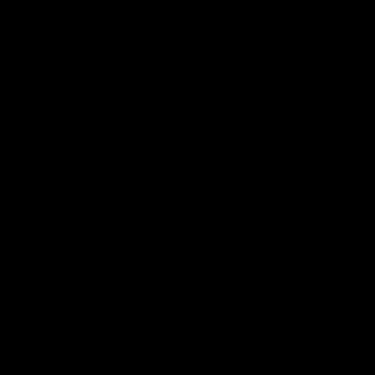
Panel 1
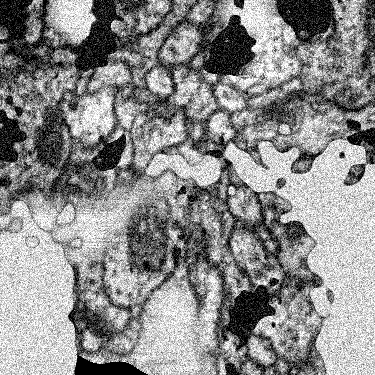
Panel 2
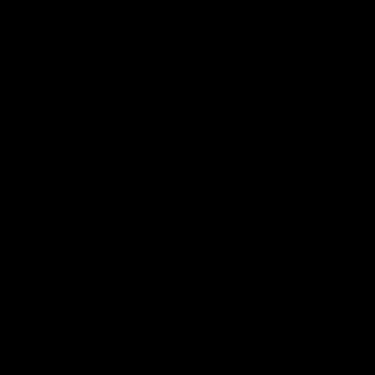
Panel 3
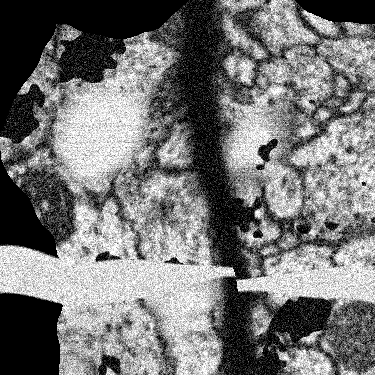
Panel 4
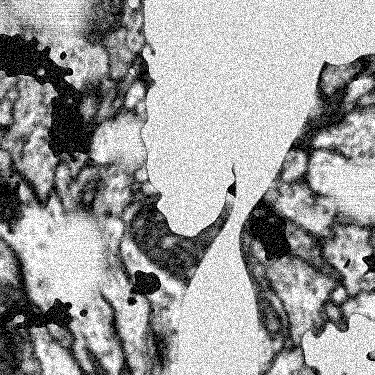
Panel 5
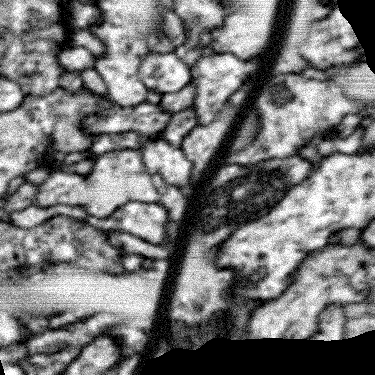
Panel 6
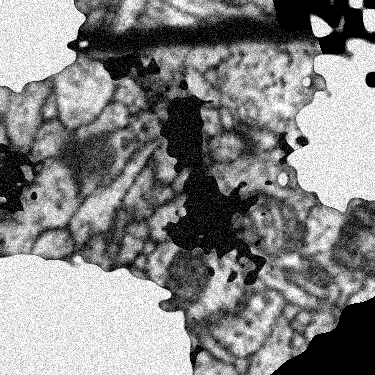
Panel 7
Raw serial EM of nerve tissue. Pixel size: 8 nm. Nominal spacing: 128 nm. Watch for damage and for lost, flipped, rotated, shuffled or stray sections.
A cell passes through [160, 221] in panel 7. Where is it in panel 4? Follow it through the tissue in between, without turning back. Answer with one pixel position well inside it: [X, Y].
[283, 191]

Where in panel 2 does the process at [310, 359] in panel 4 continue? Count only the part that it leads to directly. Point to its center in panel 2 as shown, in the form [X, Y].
[303, 313]

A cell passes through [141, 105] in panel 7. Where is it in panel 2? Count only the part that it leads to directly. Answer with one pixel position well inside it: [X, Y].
[126, 111]

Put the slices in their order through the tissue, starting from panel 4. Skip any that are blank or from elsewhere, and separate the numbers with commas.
4, 5, 6, 2, 7

